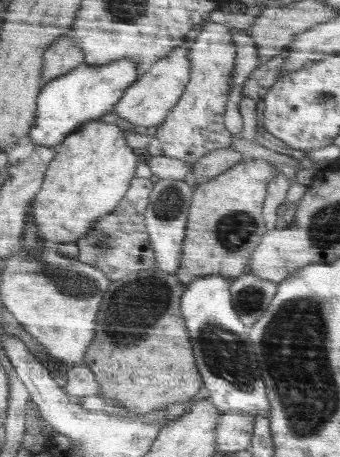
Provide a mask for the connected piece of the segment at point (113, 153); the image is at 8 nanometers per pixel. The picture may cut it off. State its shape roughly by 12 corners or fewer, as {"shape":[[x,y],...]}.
{"shape":[[118,124],[58,146],[31,211],[52,245],[121,205],[141,163]]}

